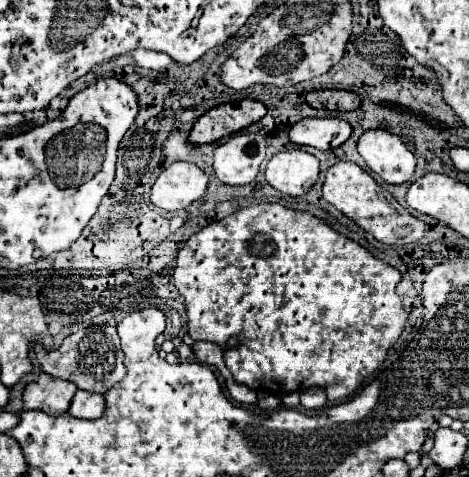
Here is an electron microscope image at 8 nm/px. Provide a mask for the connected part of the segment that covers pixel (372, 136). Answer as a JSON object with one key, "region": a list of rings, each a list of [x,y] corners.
{"region":[[[380,128],[366,130],[358,140],[358,152],[386,184],[404,184],[414,176],[416,158],[396,134]]]}

